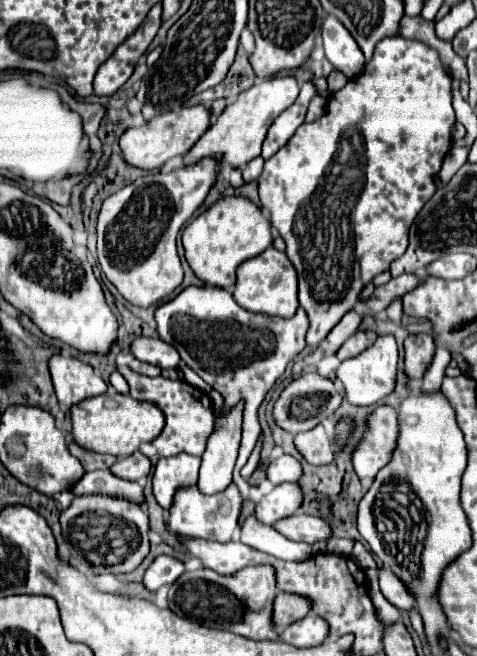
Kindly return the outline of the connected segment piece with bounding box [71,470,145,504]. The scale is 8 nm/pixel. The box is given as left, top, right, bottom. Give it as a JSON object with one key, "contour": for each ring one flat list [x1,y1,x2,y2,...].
{"contour":[[95,470,83,474,73,486,71,486,73,496,83,496,83,494,109,494,109,496,121,496,131,502,143,504,143,488,137,482,123,480,111,472]]}

